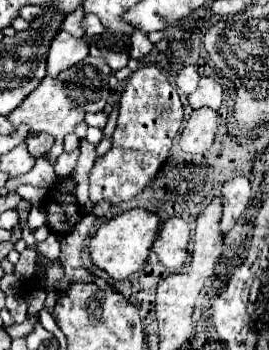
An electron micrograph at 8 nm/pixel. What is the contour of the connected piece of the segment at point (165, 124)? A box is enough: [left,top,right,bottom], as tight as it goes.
[89,65,183,205]

